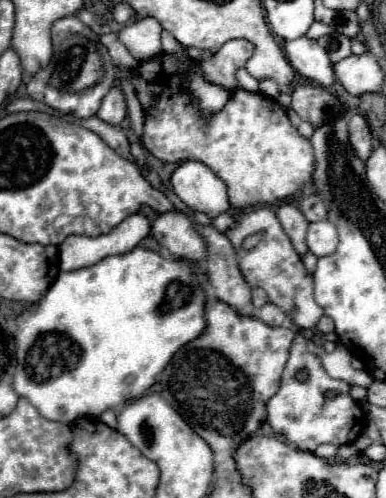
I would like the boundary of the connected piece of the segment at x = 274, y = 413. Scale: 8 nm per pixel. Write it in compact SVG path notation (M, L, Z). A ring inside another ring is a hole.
M297 334L291 356L281 376L281 388L267 402L267 422L277 434L285 436L299 450L313 452L319 444L351 444L365 428L365 414L361 404L349 396L349 384L343 380L333 380L325 372L321 362L315 356L307 354L307 340L303 338L303 334ZM301 368L309 370L309 378L305 382L295 380L295 372ZM327 390L337 390L341 396L335 400L327 400Z

